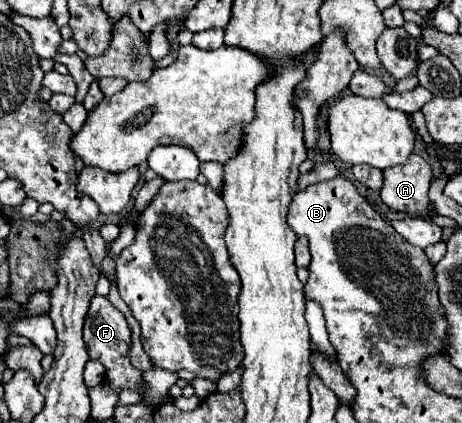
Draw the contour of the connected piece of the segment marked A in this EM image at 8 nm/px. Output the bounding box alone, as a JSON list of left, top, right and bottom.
[381,155,431,213]

